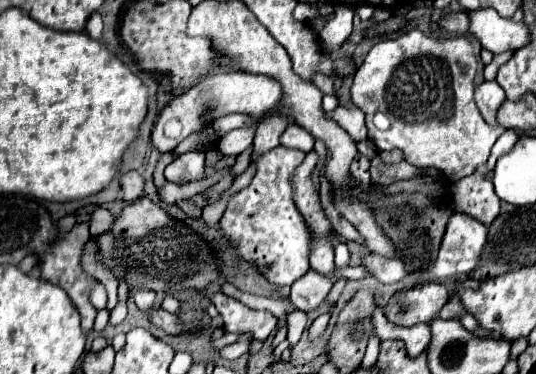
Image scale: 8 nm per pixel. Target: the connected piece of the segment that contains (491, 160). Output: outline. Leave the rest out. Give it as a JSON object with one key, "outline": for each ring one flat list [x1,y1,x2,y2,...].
{"outline":[[504,131,504,135,494,143,494,147,492,147,490,157,487,160,486,167,488,170,493,170,498,159,508,153,514,145,516,145,516,141,518,141,518,135,516,135,516,131]]}

